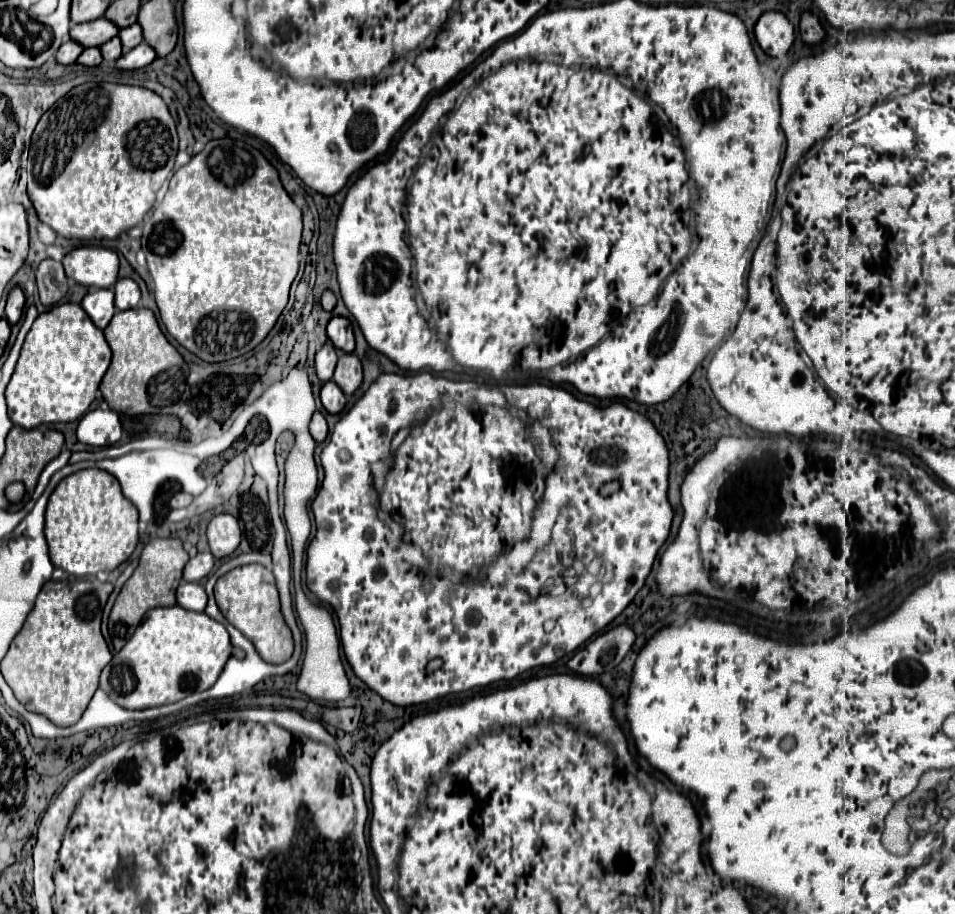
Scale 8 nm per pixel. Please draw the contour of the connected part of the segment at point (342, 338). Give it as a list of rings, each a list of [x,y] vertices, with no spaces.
[[[332,318],[328,324],[328,340],[334,344],[334,348],[350,354],[354,352],[354,334],[352,334],[352,326],[346,318]]]

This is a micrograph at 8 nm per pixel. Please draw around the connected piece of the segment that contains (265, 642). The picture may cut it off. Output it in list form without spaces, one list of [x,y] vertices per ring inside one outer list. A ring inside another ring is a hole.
[[[246,564],[230,570],[222,578],[218,578],[216,588],[216,602],[220,612],[228,618],[232,626],[236,626],[246,638],[252,640],[258,654],[272,664],[286,662],[294,652],[292,632],[284,622],[280,612],[280,598],[276,590],[276,580],[272,572],[260,564]]]

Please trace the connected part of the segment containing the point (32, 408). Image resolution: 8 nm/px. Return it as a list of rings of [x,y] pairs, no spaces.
[[[60,304],[42,312],[26,340],[6,388],[8,416],[26,430],[40,424],[80,420],[96,398],[98,384],[110,366],[110,346],[80,304]]]

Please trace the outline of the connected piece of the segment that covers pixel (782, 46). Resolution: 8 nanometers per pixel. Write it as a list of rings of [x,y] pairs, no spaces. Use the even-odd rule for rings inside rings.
[[[766,12],[756,24],[756,40],[768,56],[782,56],[794,44],[794,28],[780,12]]]

